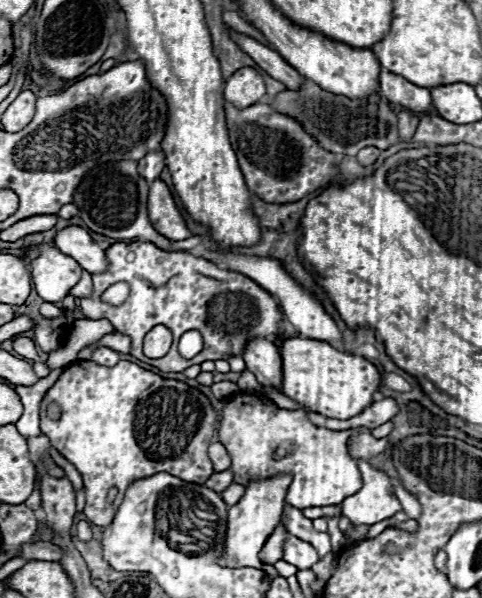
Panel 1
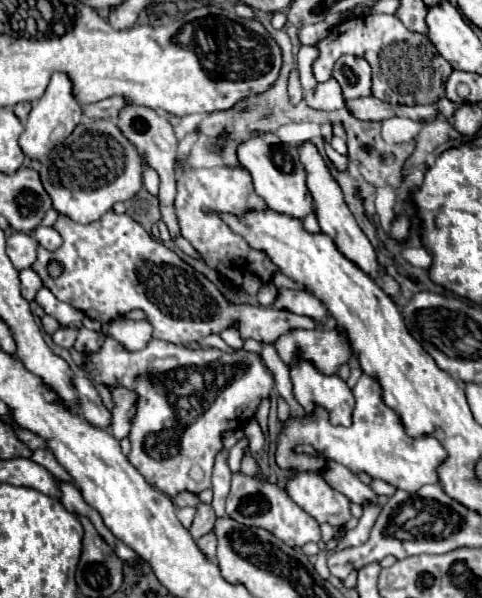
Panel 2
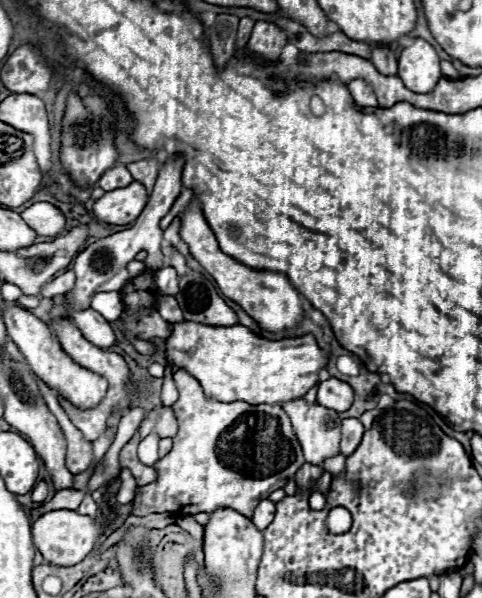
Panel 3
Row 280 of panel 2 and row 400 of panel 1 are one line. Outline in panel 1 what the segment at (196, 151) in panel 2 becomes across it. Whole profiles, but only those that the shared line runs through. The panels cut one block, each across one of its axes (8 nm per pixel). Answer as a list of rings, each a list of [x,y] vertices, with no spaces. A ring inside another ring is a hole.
[[[238,392],[230,396],[222,410],[220,442],[226,446],[234,472],[234,482],[248,484],[252,478],[270,478],[274,474],[292,472],[294,480],[288,488],[286,502],[294,508],[332,506],[356,494],[362,488],[362,476],[354,458],[346,452],[350,430],[328,430],[314,426],[304,410],[276,408],[268,398]]]

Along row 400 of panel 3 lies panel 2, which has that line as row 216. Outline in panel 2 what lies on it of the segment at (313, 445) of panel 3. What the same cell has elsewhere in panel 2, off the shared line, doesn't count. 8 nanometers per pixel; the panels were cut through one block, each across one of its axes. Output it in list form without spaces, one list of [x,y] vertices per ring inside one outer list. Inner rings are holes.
[[[258,134],[238,148],[240,164],[252,174],[254,188],[262,196],[270,210],[304,220],[314,212],[314,200],[306,188],[306,170],[300,164],[298,148],[284,144],[276,134]]]

